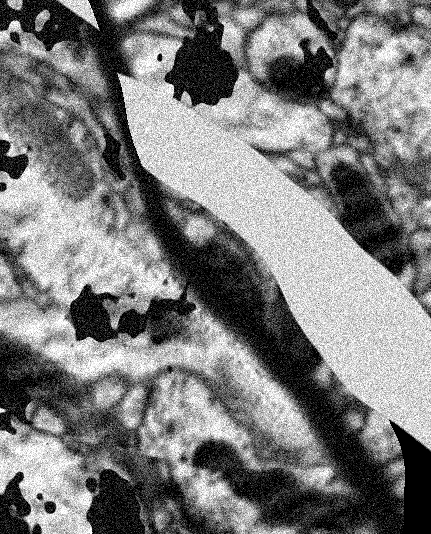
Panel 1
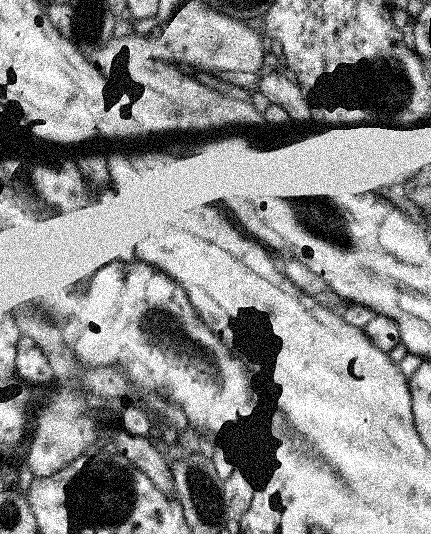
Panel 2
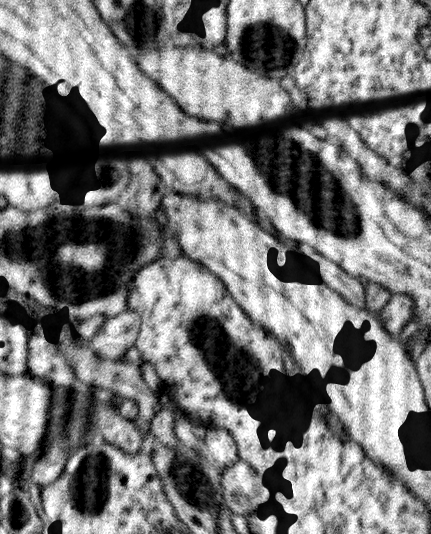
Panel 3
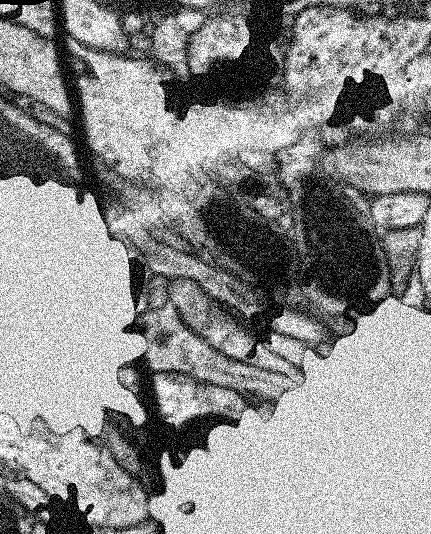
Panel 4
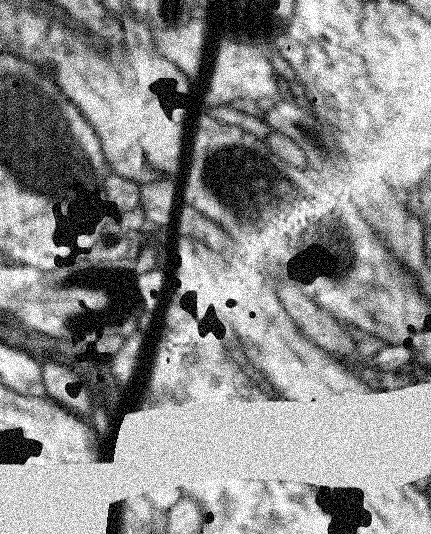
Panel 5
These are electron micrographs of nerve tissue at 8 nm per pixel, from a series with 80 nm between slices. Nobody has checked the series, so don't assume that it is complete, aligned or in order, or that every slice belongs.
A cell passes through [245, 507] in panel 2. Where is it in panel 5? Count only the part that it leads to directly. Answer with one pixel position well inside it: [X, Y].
[184, 519]

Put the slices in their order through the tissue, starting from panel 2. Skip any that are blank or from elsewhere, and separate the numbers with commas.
2, 3, 5, 1, 4

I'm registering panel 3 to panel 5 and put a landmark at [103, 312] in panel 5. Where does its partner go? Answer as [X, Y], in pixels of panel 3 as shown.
[99, 276]

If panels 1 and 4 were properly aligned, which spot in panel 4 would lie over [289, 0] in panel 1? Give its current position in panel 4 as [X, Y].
[222, 0]

